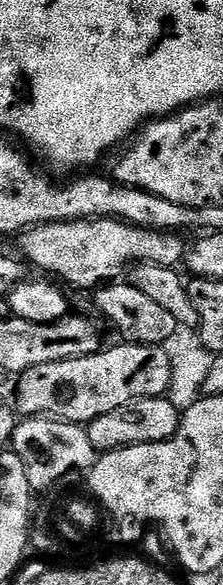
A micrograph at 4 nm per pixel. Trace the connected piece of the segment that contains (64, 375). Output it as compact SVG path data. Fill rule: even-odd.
M124 341L118 344L118 347L106 346L87 357L35 365L16 376L16 410L25 417L56 417L62 423L88 425L95 417L119 409L119 405L164 396L171 385L172 365L163 347Z

